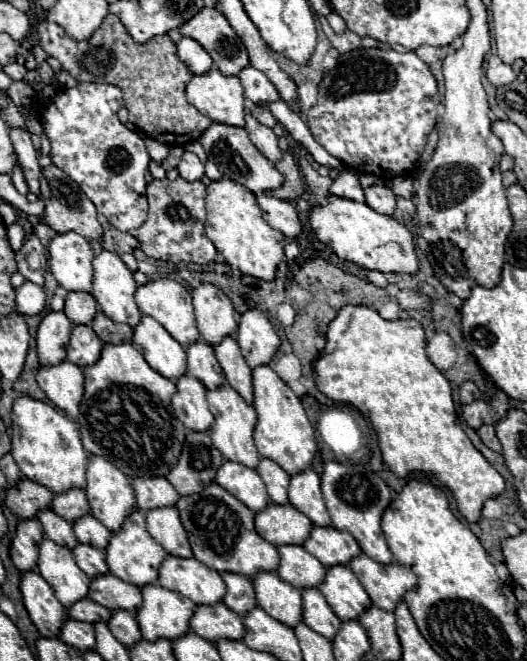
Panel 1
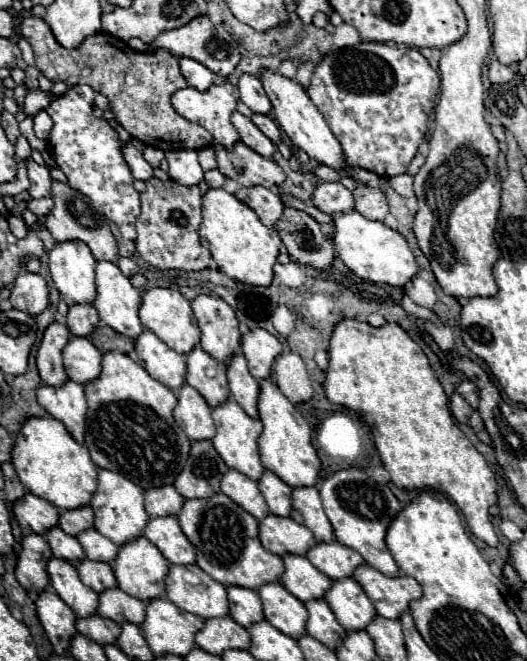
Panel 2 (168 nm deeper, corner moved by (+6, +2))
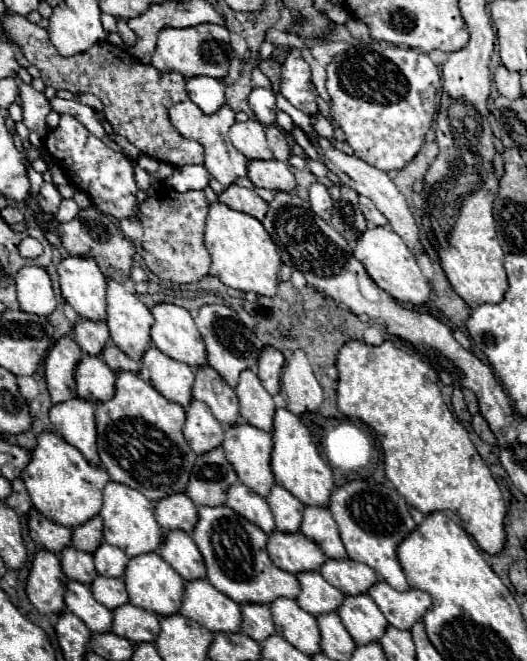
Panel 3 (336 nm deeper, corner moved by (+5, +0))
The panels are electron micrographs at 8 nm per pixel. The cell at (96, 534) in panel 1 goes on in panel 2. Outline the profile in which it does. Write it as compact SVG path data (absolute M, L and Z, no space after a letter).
M94 527L80 531L80 533L76 535L76 539L78 539L80 545L84 547L86 557L92 559L92 561L106 561L106 563L110 563L112 557L116 557L118 545L112 543L110 539L106 539L104 535L100 535Z

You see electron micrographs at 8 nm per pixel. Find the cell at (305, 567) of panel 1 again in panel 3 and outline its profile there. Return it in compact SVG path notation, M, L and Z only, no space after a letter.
M317 571L299 573L297 579L301 583L301 593L297 597L297 603L303 611L315 617L325 615L329 611L337 611L337 607L341 605L341 599L345 599L345 595L337 591L333 585L329 585Z

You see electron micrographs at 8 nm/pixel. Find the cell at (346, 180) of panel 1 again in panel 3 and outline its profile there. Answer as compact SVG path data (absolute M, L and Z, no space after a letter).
M313 183L311 189L309 189L309 203L311 203L311 209L325 221L331 219L331 197L327 193L327 187L321 185L321 183Z

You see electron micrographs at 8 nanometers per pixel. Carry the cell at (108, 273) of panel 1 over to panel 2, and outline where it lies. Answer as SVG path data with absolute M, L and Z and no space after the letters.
M98 261L96 263L96 299L94 307L98 309L100 323L110 325L116 333L122 333L130 339L136 339L144 327L138 319L138 307L140 307L140 289L136 289L130 279L118 269L114 261Z

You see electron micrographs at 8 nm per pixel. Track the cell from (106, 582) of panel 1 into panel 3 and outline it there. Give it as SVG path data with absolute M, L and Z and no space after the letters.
M125 603L113 611L113 633L131 643L153 643L157 639L157 615Z

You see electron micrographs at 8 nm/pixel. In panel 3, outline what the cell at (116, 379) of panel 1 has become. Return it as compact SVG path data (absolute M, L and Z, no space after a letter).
M117 373L115 385L115 397L107 403L99 403L95 409L99 431L97 447L105 471L113 481L137 489L151 501L183 493L189 481L189 471L197 459L181 433L185 425L183 407L167 401L135 373Z

